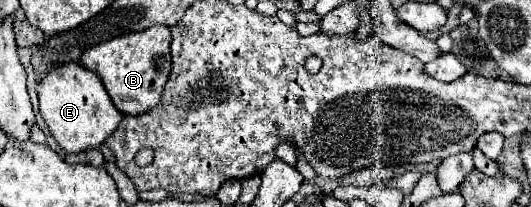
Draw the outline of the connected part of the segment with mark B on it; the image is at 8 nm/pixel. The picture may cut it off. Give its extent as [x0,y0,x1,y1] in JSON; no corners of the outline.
[81,24,171,114]

